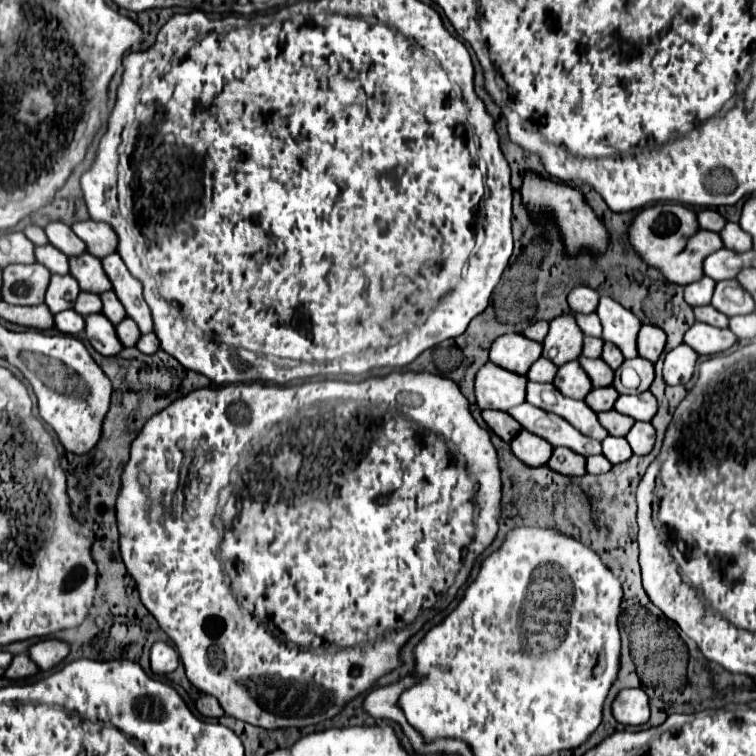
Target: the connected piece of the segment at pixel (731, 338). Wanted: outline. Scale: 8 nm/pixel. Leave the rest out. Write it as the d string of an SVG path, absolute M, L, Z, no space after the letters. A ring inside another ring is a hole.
M694 323L686 335L684 343L690 345L698 355L714 355L730 349L736 343L736 335L730 329L718 329L708 323Z

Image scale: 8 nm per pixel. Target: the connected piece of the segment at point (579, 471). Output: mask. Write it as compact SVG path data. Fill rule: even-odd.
M554 449L548 461L548 467L562 475L584 475L586 473L586 459L570 449Z

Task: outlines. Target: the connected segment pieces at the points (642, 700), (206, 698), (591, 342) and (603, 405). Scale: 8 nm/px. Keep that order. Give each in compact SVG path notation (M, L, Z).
M624 689L614 699L612 713L618 723L644 725L650 717L648 695L642 689Z
M202 695L198 701L196 701L196 709L204 715L204 717L210 717L210 719L220 719L224 715L220 703L212 697L212 695Z
M584 337L582 355L596 359L596 357L600 357L600 353L602 353L602 345L604 345L604 341L602 341L600 337Z
M610 385L610 387L598 387L598 389L592 389L588 395L586 395L586 403L590 405L592 411L600 413L600 411L608 411L612 409L614 401L618 399L618 393L616 389Z

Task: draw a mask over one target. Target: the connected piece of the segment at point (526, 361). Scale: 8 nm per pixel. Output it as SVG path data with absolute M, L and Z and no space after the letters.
M504 333L496 337L490 347L490 361L518 375L526 375L540 355L542 345L520 333Z

